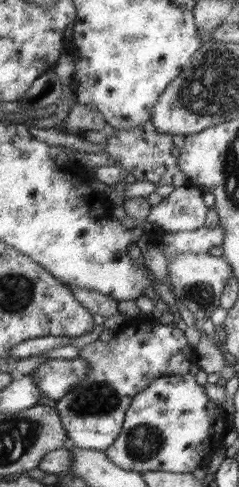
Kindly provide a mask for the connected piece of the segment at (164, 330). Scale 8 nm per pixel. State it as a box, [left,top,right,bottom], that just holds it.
[55,315,197,451]

